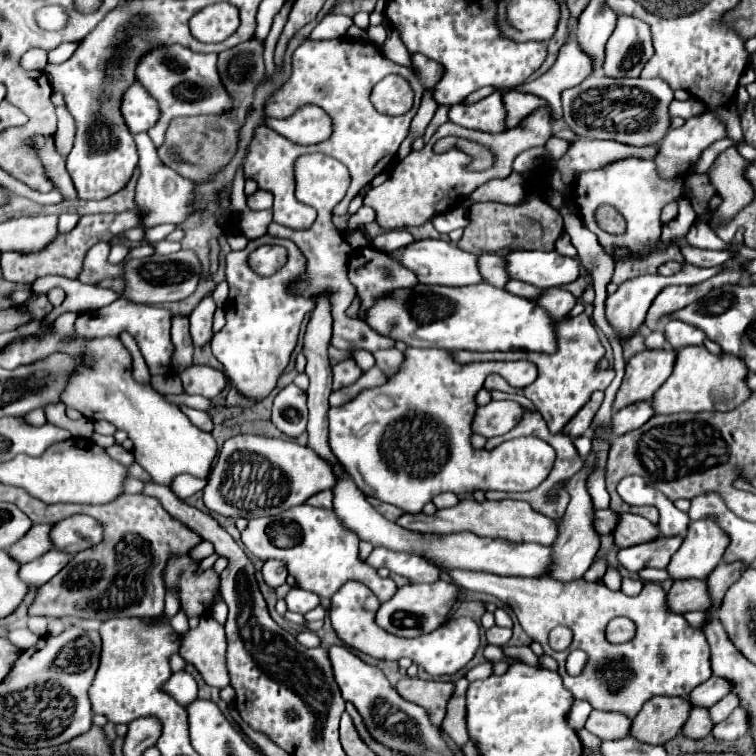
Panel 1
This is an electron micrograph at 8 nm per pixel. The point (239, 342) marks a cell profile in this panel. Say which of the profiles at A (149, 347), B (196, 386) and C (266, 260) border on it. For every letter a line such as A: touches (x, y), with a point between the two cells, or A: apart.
A: apart
B: touches (224, 373)
C: touches (277, 269)

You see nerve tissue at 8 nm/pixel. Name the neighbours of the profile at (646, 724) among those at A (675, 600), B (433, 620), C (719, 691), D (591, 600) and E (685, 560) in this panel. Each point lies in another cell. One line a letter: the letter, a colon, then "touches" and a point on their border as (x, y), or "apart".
A: apart
B: apart
C: touches (690, 701)
D: touches (656, 696)
E: apart

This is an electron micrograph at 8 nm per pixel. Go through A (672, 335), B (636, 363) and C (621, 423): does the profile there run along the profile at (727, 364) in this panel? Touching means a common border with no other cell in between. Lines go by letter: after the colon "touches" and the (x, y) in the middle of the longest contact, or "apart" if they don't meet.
A: touches (690, 345)
B: touches (668, 376)
C: touches (652, 406)

